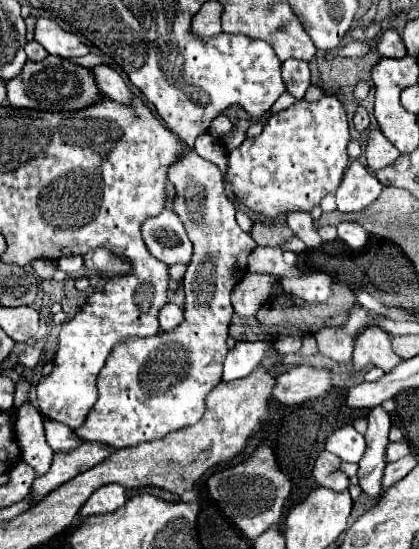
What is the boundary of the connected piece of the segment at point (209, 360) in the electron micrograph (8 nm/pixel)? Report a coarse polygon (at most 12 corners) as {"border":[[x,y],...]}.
{"border":[[168,167],[184,323],[114,347],[74,429],[124,449],[202,417],[258,245],[220,169]]}

